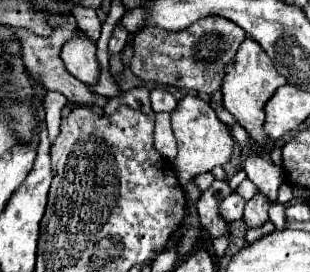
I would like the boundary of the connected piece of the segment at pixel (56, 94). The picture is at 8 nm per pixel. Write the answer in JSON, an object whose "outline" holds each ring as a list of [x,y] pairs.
{"outline":[[[46,91],[44,95],[44,109],[46,109],[46,125],[48,125],[48,133],[50,133],[50,141],[56,139],[56,135],[60,133],[60,113],[62,107],[66,105],[66,97],[60,91]]]}

